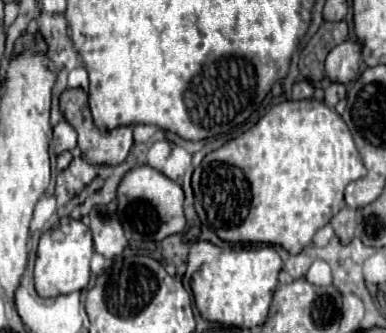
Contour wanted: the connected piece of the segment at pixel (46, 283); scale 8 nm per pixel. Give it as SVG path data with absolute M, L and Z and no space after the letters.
M63 219L57 227L39 237L35 259L35 289L39 297L59 297L73 291L83 291L89 285L89 261L93 257L91 231L83 221Z

